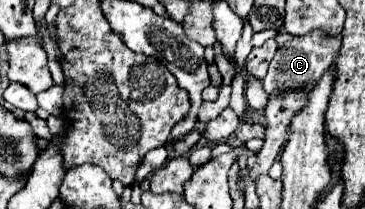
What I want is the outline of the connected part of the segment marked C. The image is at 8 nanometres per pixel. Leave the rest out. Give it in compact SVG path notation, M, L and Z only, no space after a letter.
M317 30L313 34L305 34L295 38L295 42L289 42L289 46L285 46L285 50L277 50L267 76L263 78L263 86L269 92L269 106L265 110L267 116L267 136L265 136L265 144L261 148L261 152L257 154L257 164L251 168L249 178L255 182L259 176L267 174L271 164L277 160L283 144L287 142L287 128L289 122L293 118L293 114L297 110L301 110L301 106L305 106L305 92L309 92L309 86L313 86L313 82L317 82L317 78L333 64L335 54L339 52L341 40L339 38L329 38L325 34L317 34Z

